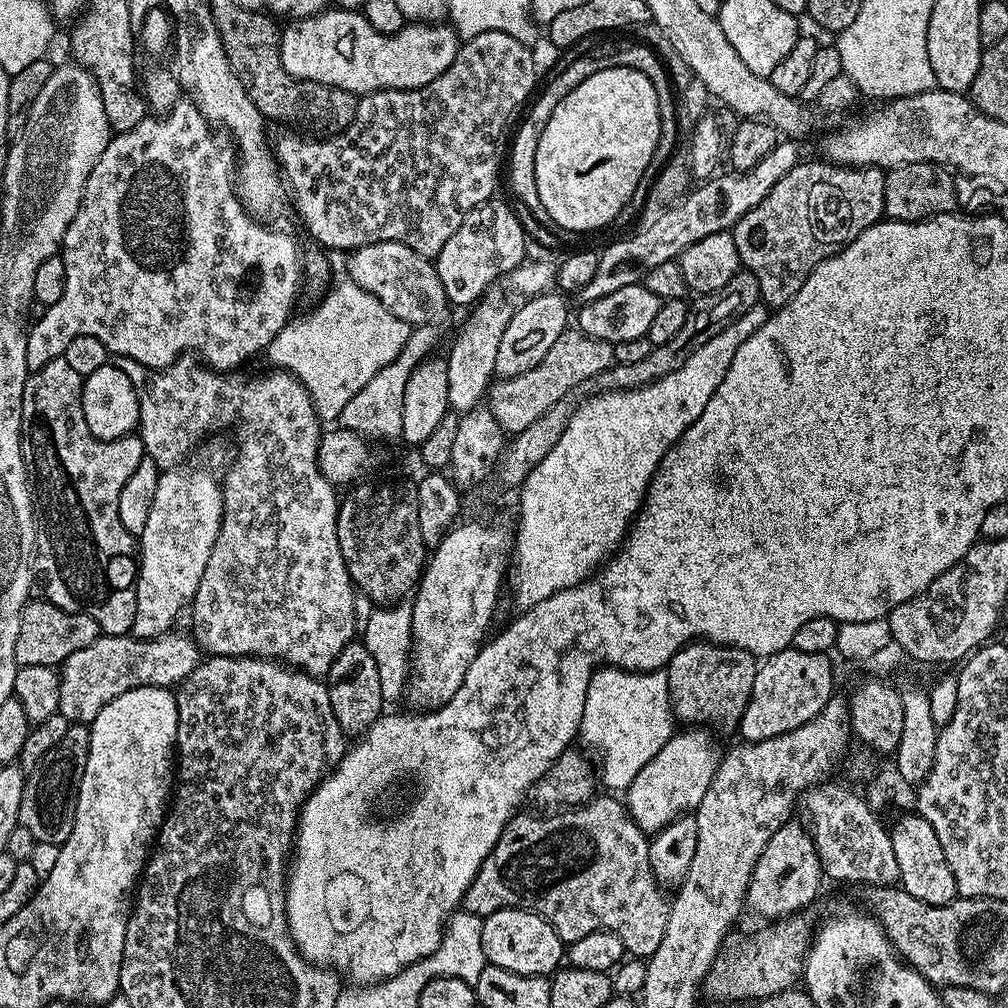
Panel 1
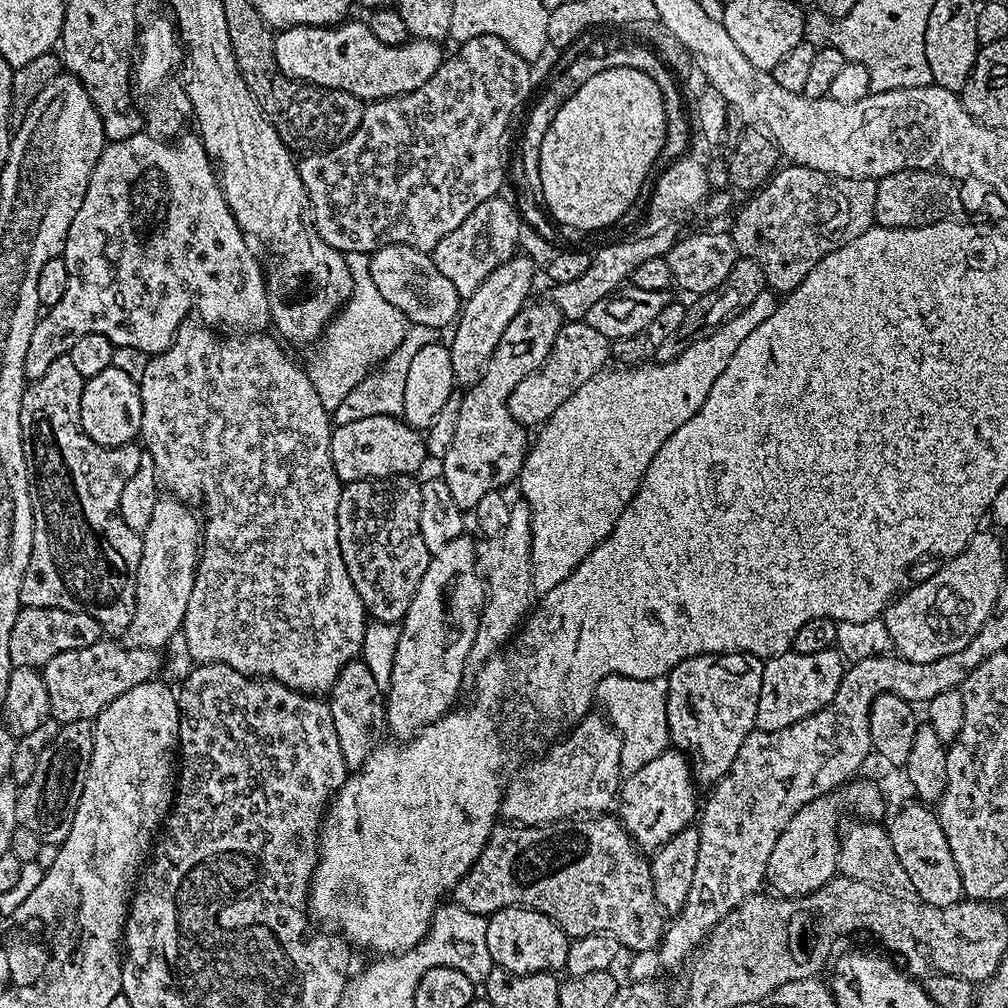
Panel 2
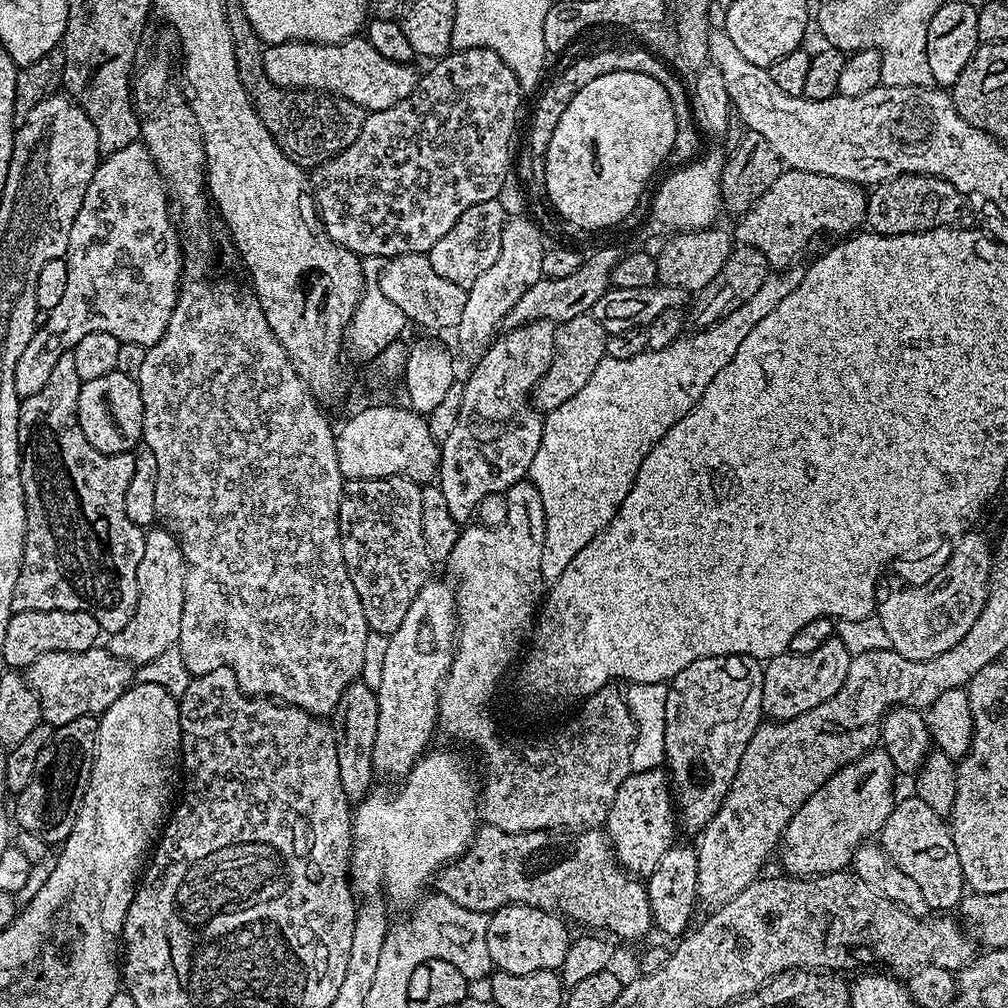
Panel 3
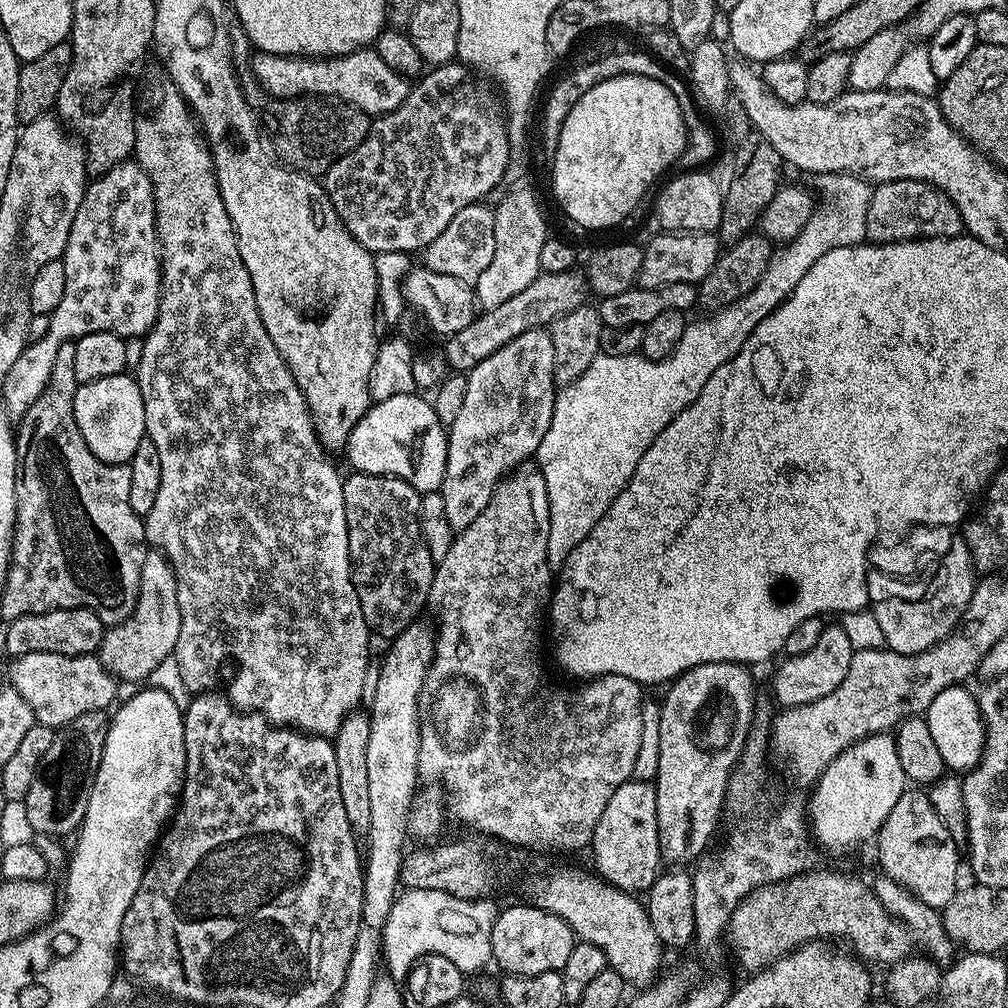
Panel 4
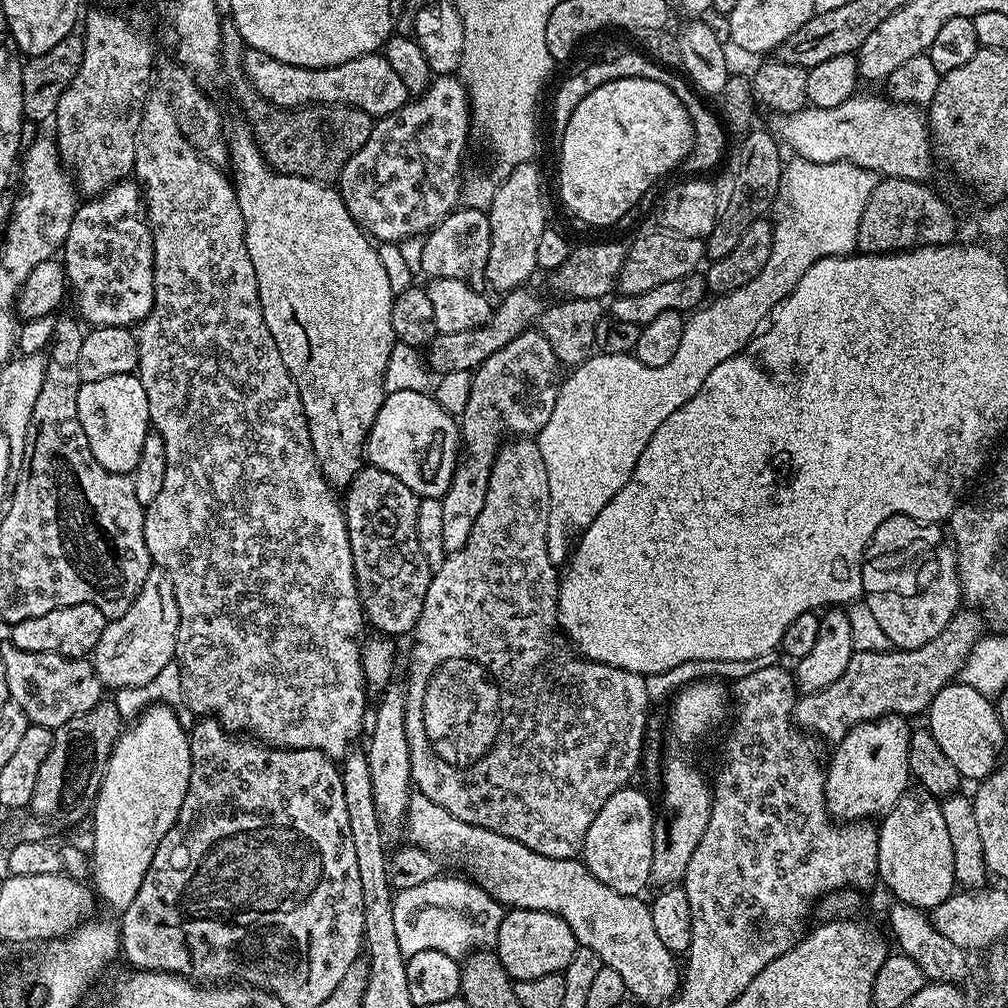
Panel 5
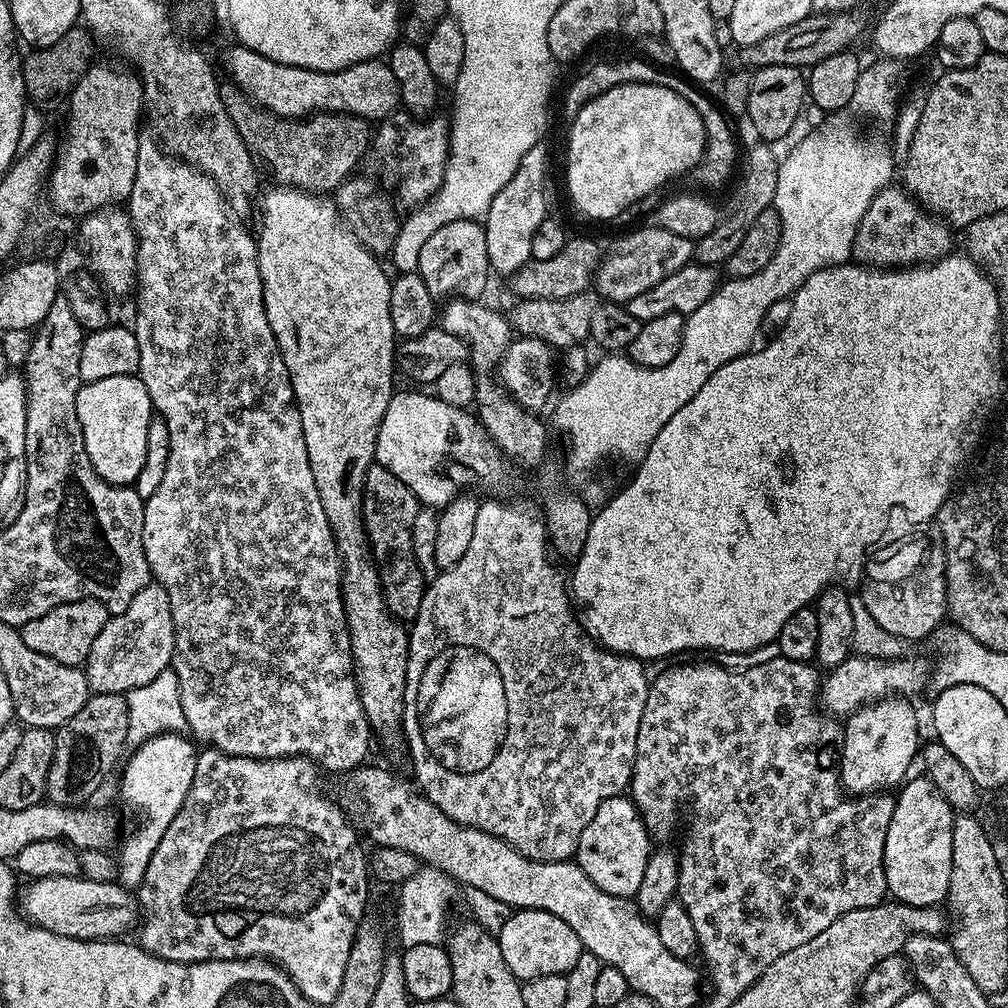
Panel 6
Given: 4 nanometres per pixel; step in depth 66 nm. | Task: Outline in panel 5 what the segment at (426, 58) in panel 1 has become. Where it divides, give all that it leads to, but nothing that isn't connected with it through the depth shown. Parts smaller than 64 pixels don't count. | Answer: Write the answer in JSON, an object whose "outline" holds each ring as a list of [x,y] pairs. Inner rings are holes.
{"outline":[[[245,47],[244,72],[258,94],[279,108],[298,108],[305,104],[350,104],[373,118],[379,118],[398,110],[410,99],[406,86],[402,86],[402,78],[394,74],[390,62],[382,54],[359,56],[329,68],[299,68],[278,62],[278,58],[262,54],[262,50]]]}

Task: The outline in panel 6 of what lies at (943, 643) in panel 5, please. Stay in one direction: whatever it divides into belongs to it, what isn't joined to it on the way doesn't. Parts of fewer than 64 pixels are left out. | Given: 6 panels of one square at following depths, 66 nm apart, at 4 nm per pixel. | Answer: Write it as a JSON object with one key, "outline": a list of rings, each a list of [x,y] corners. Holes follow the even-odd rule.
{"outline":[[[853,654],[847,656],[837,668],[831,669],[823,677],[818,700],[833,717],[844,718],[857,712],[864,705],[871,704],[874,700],[883,700],[884,697],[893,694],[905,698],[916,698],[916,695],[923,688],[927,689],[929,684],[930,664],[920,656],[908,654],[901,659],[883,660]]]}

